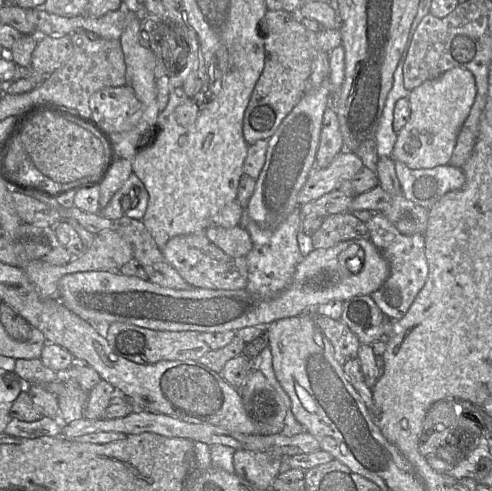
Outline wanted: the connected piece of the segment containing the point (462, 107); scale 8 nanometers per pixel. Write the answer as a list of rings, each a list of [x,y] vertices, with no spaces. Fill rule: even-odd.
[[[454,67],[411,90],[407,97],[411,108],[410,118],[397,133],[393,160],[403,162],[410,169],[449,164],[457,137],[470,113],[476,94],[475,76],[470,70],[460,67]]]

